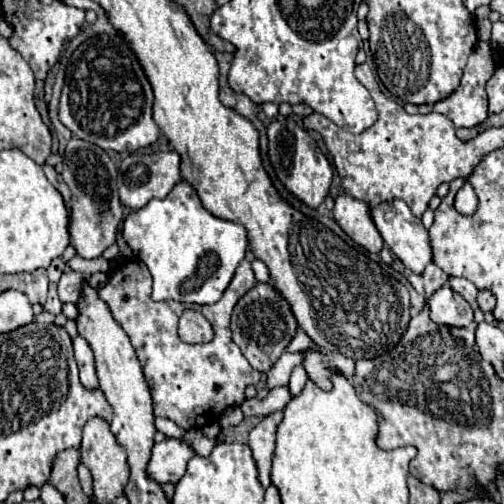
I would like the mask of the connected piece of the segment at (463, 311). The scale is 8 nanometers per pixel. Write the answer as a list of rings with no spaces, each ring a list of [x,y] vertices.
[[[449,285],[437,289],[429,299],[431,319],[437,325],[449,327],[469,327],[473,323],[473,311],[469,303],[457,295]]]

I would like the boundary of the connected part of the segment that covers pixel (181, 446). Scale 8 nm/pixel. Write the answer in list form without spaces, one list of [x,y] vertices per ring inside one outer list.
[[[165,439],[157,443],[151,451],[151,461],[147,465],[149,475],[157,483],[177,483],[183,477],[183,471],[191,457],[195,457],[195,449],[181,439]]]

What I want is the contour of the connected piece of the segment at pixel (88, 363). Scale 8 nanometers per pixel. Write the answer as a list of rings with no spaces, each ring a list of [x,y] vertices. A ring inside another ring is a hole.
[[[77,335],[73,339],[73,347],[75,347],[75,359],[79,365],[79,373],[81,373],[81,383],[91,389],[97,387],[99,381],[95,375],[95,355],[93,355],[89,343],[81,335]]]

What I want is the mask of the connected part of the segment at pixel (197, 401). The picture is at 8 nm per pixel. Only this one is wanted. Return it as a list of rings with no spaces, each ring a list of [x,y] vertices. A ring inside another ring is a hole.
[[[139,259],[125,261],[109,273],[107,283],[99,289],[99,299],[103,299],[113,315],[113,319],[123,327],[131,345],[137,351],[145,379],[153,391],[153,411],[177,423],[183,429],[201,429],[209,423],[221,419],[229,407],[237,407],[245,401],[245,387],[259,385],[261,373],[255,371],[239,347],[231,339],[229,319],[235,303],[255,285],[255,273],[249,261],[241,261],[235,271],[233,281],[225,289],[223,297],[213,305],[185,305],[175,301],[153,301],[151,299],[151,273]],[[185,309],[197,309],[211,317],[215,329],[215,339],[207,345],[187,345],[177,335],[177,321]]]

